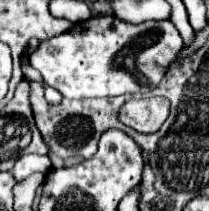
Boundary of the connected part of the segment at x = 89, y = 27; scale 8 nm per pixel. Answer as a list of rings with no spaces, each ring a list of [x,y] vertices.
[[[94,16],[90,20],[74,24],[66,34],[40,42],[40,46],[28,56],[30,64],[42,74],[46,86],[56,88],[64,98],[84,100],[84,98],[108,98],[122,94],[140,94],[140,90],[154,90],[168,68],[176,62],[182,50],[182,38],[170,20],[150,20],[138,26],[118,22],[114,16]]]

